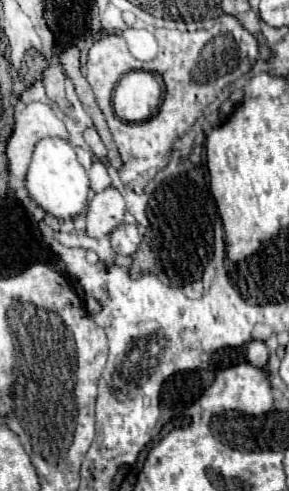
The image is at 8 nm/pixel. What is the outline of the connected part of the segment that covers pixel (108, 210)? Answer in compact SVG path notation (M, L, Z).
M106 188L98 192L86 212L86 232L92 238L108 236L116 226L124 222L126 204L116 188Z

